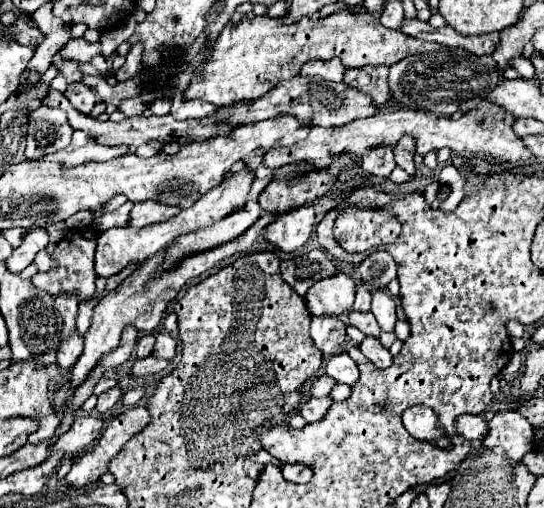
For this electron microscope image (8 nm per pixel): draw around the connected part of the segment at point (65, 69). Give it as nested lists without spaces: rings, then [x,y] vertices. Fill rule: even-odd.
[[[54,56],[52,64],[58,68],[58,72],[66,78],[68,84],[70,84],[70,82],[76,82],[76,80],[82,78],[82,72],[78,70],[78,64],[76,64],[76,62],[70,62],[70,60],[64,60],[64,58]]]

